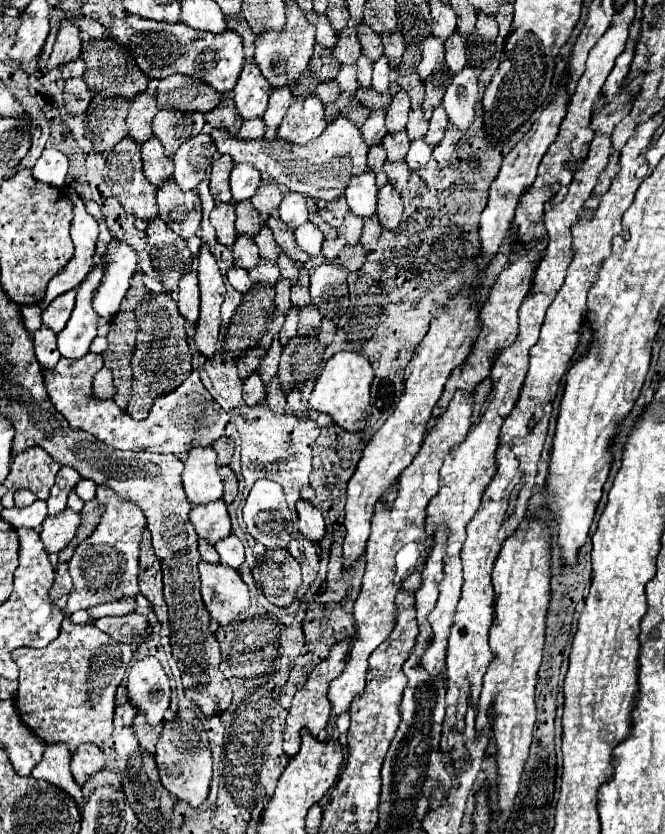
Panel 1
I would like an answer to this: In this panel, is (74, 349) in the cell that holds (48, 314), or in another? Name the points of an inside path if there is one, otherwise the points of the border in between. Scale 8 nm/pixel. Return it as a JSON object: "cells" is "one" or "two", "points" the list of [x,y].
{"cells":"two","points":[[56,334],[59,334],[59,331],[65,328],[73,312],[76,290]]}

